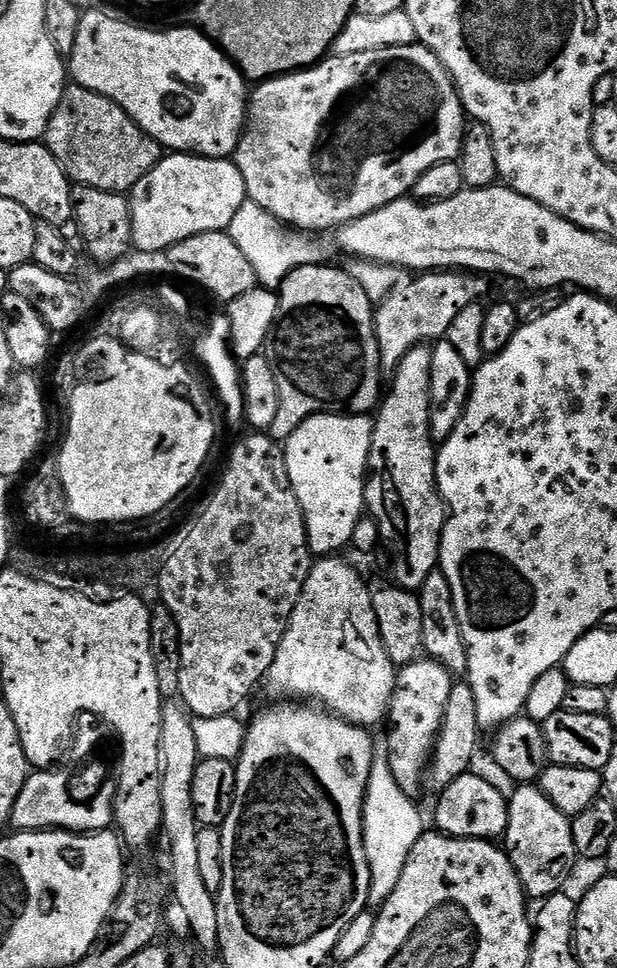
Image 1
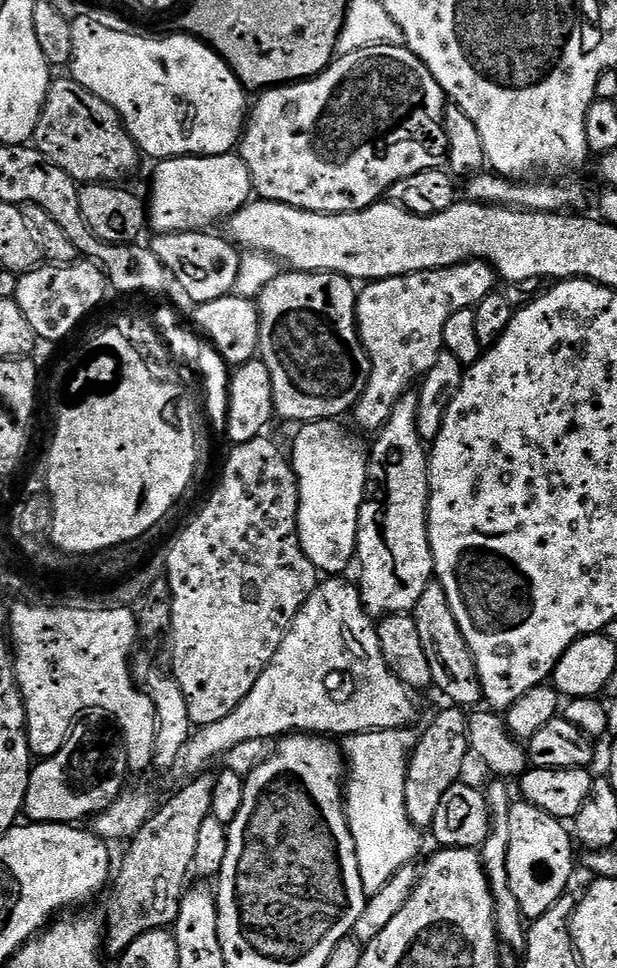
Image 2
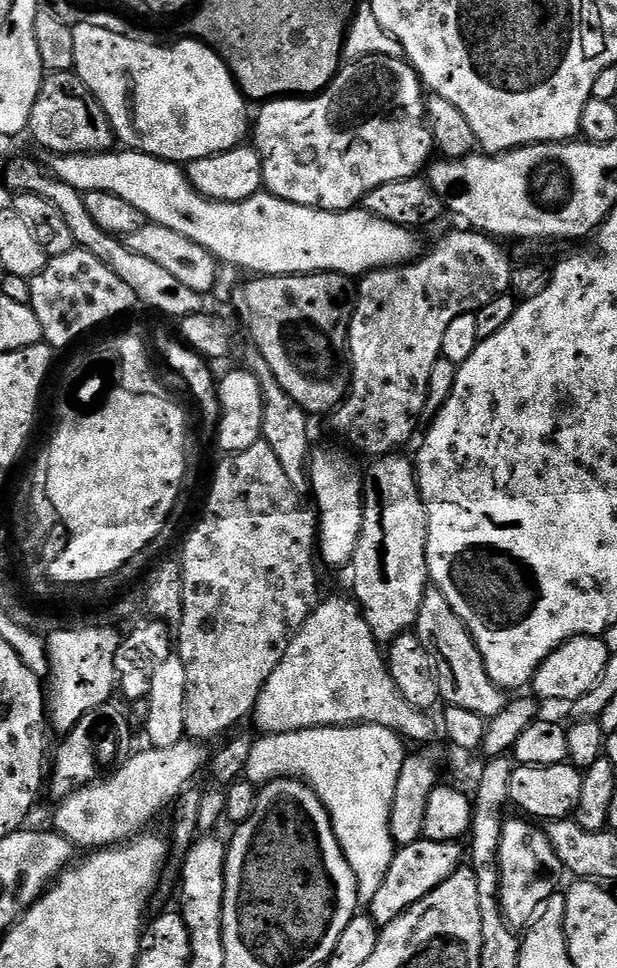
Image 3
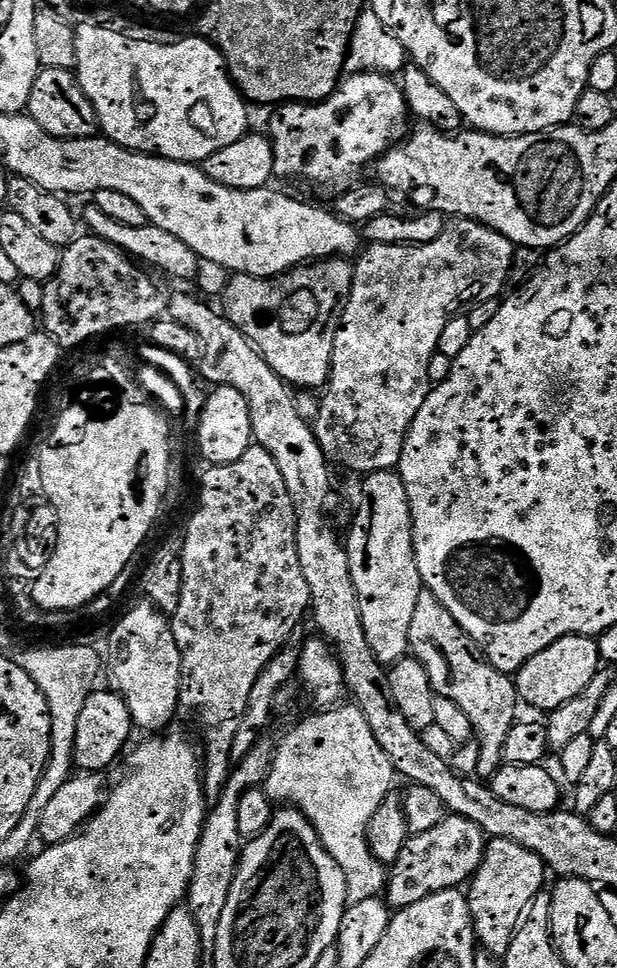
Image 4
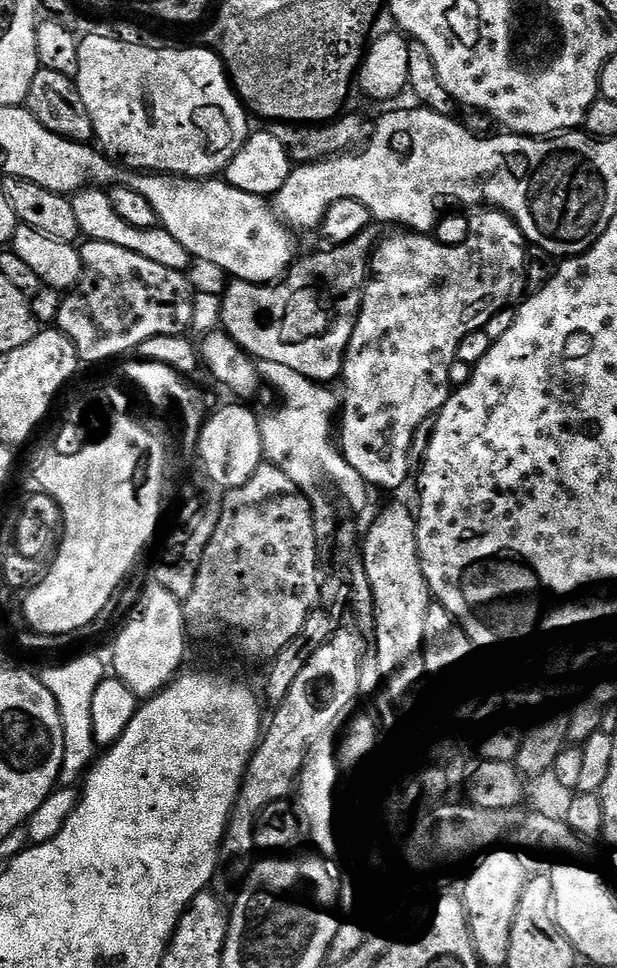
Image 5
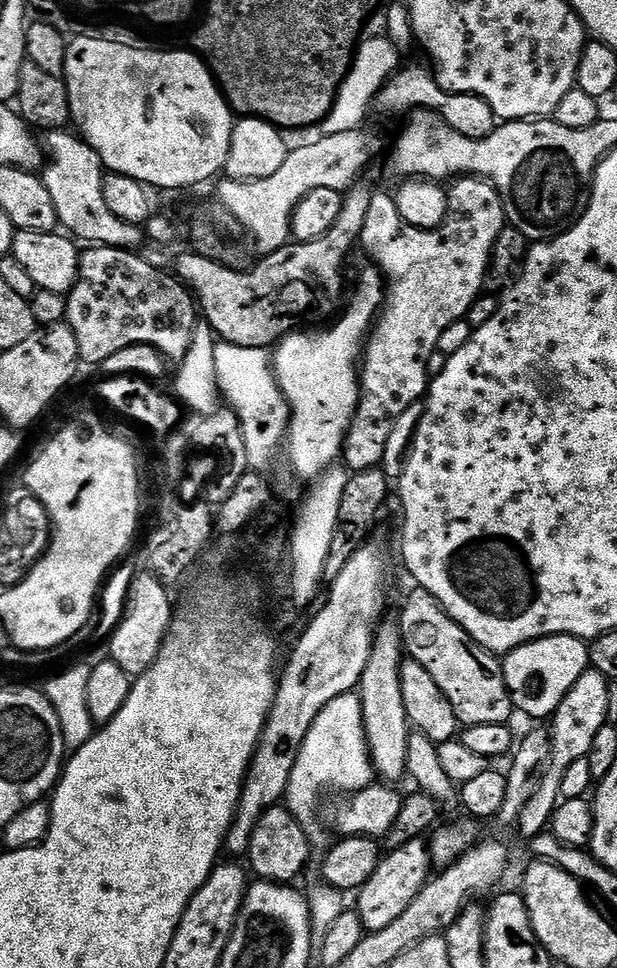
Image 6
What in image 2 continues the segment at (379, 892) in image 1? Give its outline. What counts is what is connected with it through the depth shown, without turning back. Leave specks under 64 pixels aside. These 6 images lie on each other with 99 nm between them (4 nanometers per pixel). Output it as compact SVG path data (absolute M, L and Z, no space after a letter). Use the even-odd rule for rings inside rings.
M378 730L377 732L360 732L343 741L342 751L346 757L346 811L350 834L356 843L358 866L362 874L364 890L368 896L378 894L390 878L403 864L412 864L420 852L421 833L410 822L406 812L406 774L410 749L418 739L412 730Z

